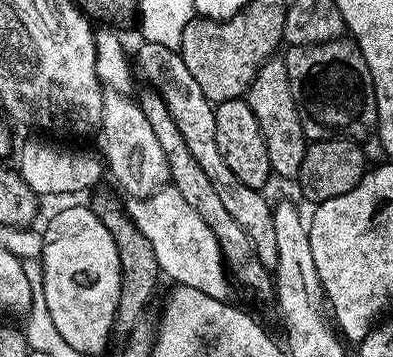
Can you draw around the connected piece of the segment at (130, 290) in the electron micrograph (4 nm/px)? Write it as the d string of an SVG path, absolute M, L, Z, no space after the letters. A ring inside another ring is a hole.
M100 190L93 202L93 210L99 219L109 229L113 241L119 250L119 264L121 265L121 293L119 294L119 304L115 314L114 330L116 332L128 333L133 329L134 322L137 321L147 307L152 306L155 295L155 286L161 280L161 272L157 265L157 253L153 253L153 245L145 241L142 233L135 228L135 222L126 210L110 195L109 192Z

